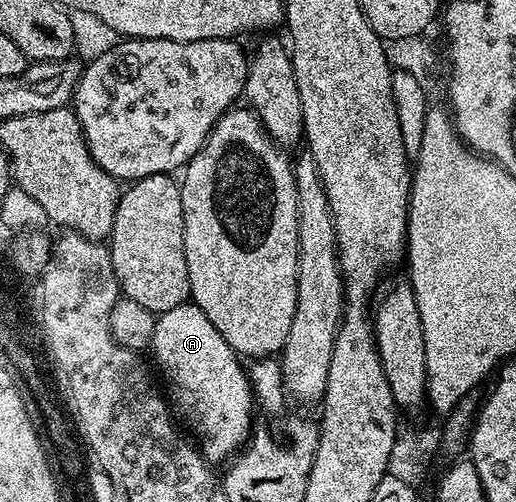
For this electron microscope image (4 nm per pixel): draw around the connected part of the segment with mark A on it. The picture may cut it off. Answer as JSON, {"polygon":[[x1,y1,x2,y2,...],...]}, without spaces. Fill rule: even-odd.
{"polygon":[[191,303,179,305,157,316,150,353,156,356,156,361,164,372,164,381,168,384,166,397,175,416,188,424,187,432,198,442,204,460,209,463,227,462,247,442,254,420,252,382,248,379,241,358,230,347,230,343,226,343,226,339,218,335,214,323,210,323,202,310]]}

